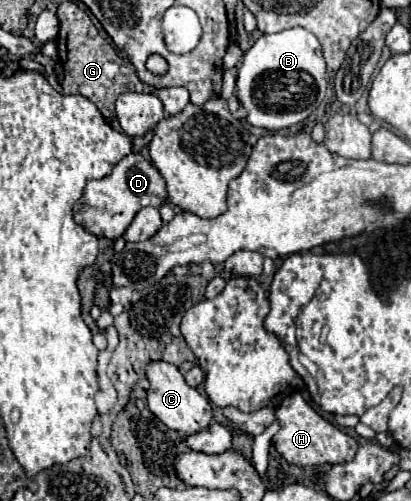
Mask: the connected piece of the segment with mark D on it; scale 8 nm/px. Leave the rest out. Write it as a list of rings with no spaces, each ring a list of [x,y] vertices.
[[[128,154],[114,166],[110,176],[104,176],[102,180],[90,180],[86,184],[82,198],[76,202],[74,208],[74,222],[98,238],[116,240],[126,232],[140,208],[160,206],[164,196],[166,182],[156,166],[148,162],[142,154]]]

